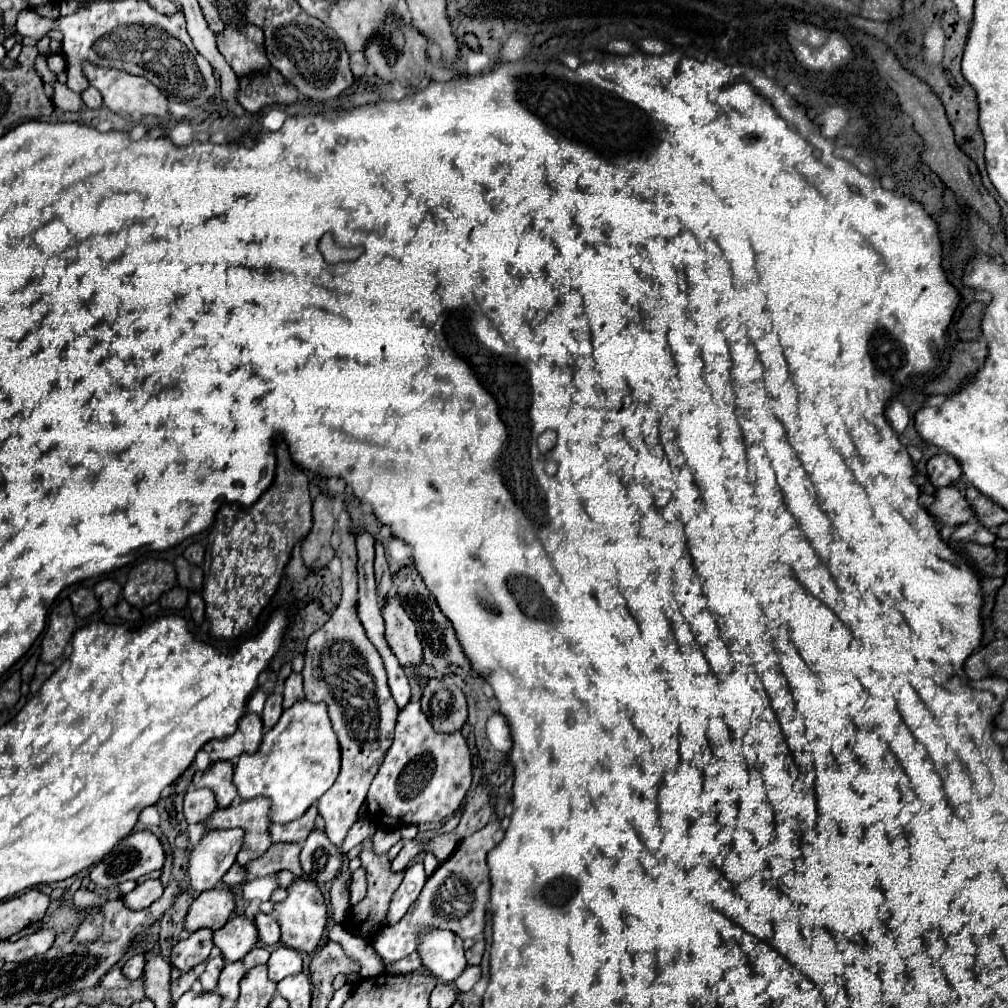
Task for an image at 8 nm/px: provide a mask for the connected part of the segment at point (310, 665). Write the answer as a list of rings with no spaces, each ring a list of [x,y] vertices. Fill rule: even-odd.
[[[340,498],[334,500],[336,528],[342,536],[342,544],[336,556],[342,560],[342,600],[328,622],[316,630],[306,644],[304,652],[304,694],[308,702],[324,702],[330,714],[332,728],[338,736],[342,768],[334,786],[318,800],[318,814],[326,820],[326,832],[334,846],[342,846],[346,830],[356,822],[358,808],[362,806],[368,786],[376,776],[384,754],[392,744],[394,724],[398,716],[398,706],[390,694],[386,670],[378,650],[368,640],[358,616],[356,616],[356,538],[350,532],[350,516],[344,510]]]

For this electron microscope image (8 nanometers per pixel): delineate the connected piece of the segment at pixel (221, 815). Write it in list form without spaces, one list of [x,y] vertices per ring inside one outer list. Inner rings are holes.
[[[254,798],[254,800],[240,802],[238,806],[216,808],[216,812],[212,812],[204,820],[204,826],[208,826],[208,828],[242,828],[244,844],[236,856],[236,862],[240,866],[244,866],[250,860],[262,856],[270,848],[268,810],[270,810],[270,800]]]

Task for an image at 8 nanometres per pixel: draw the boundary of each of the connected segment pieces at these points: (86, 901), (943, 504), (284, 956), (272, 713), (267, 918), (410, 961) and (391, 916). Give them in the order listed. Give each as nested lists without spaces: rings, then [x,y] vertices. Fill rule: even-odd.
[[[76,890],[74,894],[74,904],[80,906],[80,908],[88,908],[88,906],[100,906],[104,904],[106,898],[104,896],[98,896],[96,892],[90,892],[90,890]]]
[[[946,486],[936,490],[936,502],[928,508],[930,514],[942,526],[960,526],[974,518],[974,510],[968,504],[968,518],[966,518],[966,498],[960,494],[956,486]]]
[[[278,946],[272,950],[268,960],[268,976],[274,982],[284,980],[286,976],[294,976],[302,972],[302,958],[296,950],[290,950],[286,946]]]
[[[270,694],[262,712],[262,724],[264,724],[264,732],[268,732],[280,718],[282,714],[282,694]]]
[[[258,912],[254,916],[254,924],[256,924],[256,930],[258,930],[258,940],[262,944],[276,946],[280,942],[280,928],[278,928],[278,922],[274,920],[274,916]]]
[[[417,952],[412,955],[402,958],[396,962],[391,962],[386,968],[386,974],[407,974],[416,971],[422,967],[422,962]]]
[[[422,862],[412,864],[412,866],[404,872],[404,880],[402,880],[402,884],[398,886],[398,890],[394,892],[392,900],[390,900],[390,910],[388,910],[386,924],[384,924],[384,926],[396,924],[396,922],[406,914],[406,908],[410,908],[410,904],[416,900],[416,896],[420,894],[424,882],[426,882],[426,874],[424,874]]]

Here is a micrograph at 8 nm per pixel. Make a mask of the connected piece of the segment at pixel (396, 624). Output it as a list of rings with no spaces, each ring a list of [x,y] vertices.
[[[390,598],[390,604],[382,608],[386,620],[386,640],[396,654],[400,666],[418,668],[422,664],[422,646],[416,638],[414,622],[402,612],[398,598]]]

